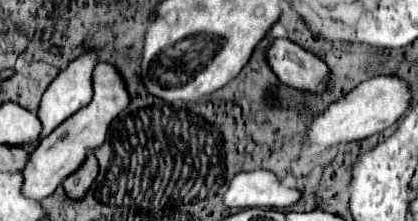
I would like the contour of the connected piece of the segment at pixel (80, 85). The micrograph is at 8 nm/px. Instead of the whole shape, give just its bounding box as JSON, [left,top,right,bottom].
[37,49,97,139]

